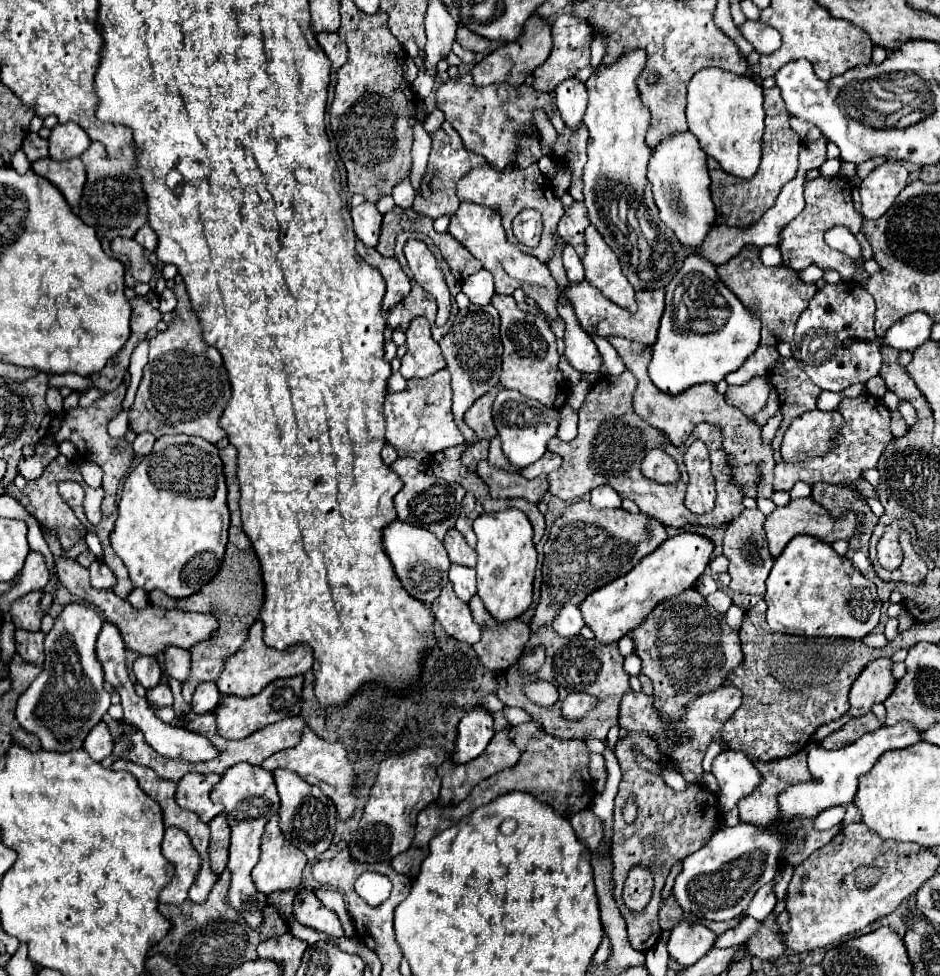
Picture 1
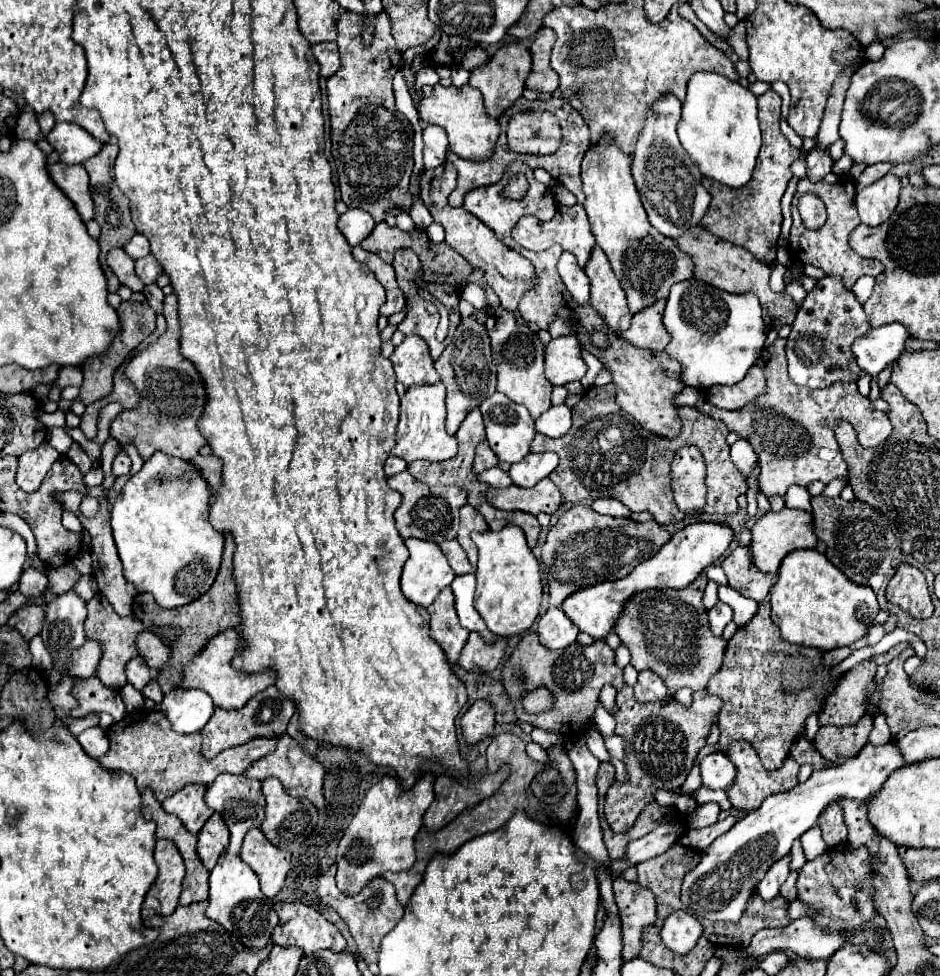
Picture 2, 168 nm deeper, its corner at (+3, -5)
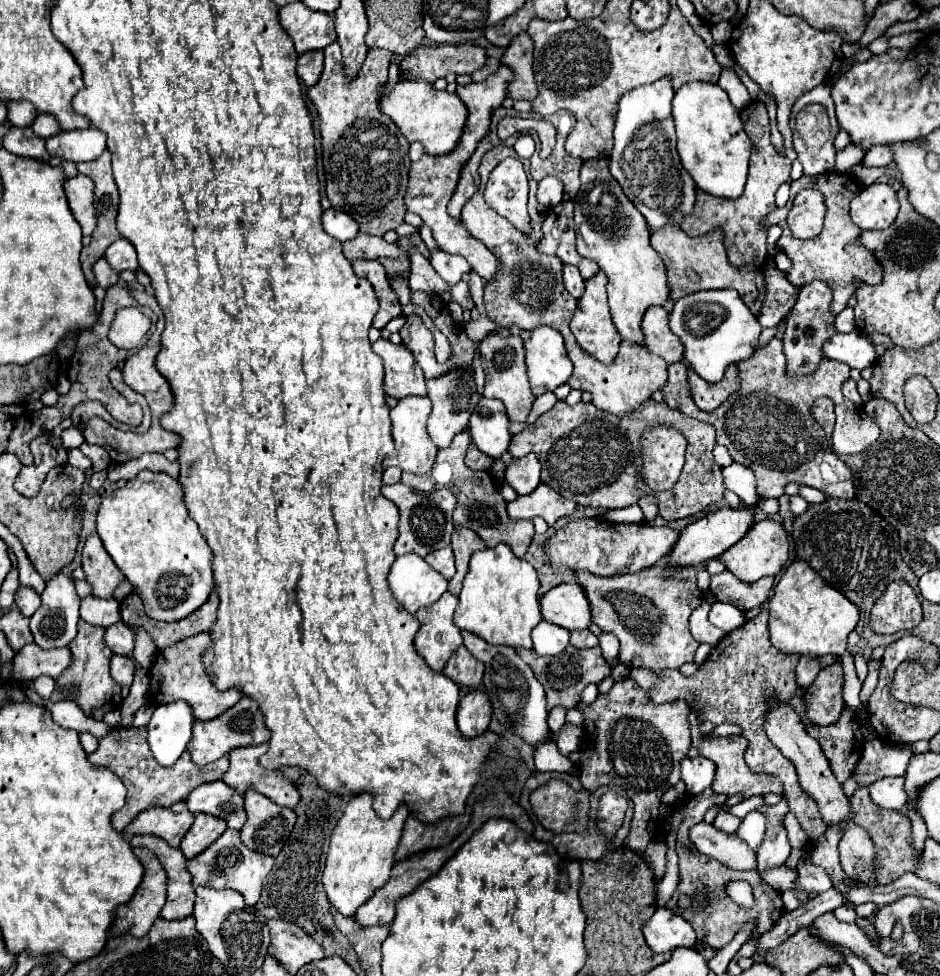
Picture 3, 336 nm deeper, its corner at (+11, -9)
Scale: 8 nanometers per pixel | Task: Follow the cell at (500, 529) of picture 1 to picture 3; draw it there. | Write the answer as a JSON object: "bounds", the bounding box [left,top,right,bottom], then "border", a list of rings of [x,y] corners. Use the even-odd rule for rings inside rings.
{"bounds":[454,543,542,649],"border":[[[506,543],[476,551],[476,555],[472,555],[470,559],[470,569],[460,591],[460,603],[454,613],[454,623],[460,629],[476,633],[492,645],[532,649],[530,631],[542,619],[538,587],[540,581],[536,569],[528,561],[512,555],[512,549]]]}

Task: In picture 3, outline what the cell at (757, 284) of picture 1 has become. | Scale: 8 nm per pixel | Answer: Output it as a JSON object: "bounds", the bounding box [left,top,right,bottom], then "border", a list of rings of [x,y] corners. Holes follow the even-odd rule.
{"bounds":[652,227,764,315],"border":[[[662,227],[652,233],[652,247],[662,255],[662,261],[668,269],[668,285],[670,285],[670,297],[672,301],[680,299],[686,293],[694,293],[700,289],[736,289],[742,297],[742,301],[752,309],[754,315],[760,313],[760,307],[764,303],[764,275],[756,267],[732,267],[728,263],[728,255],[722,243],[722,231],[714,231],[704,237],[690,237],[680,227]],[[688,269],[698,275],[698,281],[694,283],[688,277]]]}

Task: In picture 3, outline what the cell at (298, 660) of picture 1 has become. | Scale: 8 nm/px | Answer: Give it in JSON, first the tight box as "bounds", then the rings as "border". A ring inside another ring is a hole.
{"bounds":[150,633,244,719],"border":[[[200,633],[194,637],[188,637],[184,641],[178,641],[164,651],[158,651],[154,665],[150,667],[150,699],[156,703],[164,701],[174,701],[174,699],[184,699],[192,705],[194,717],[196,719],[214,719],[228,711],[232,705],[236,705],[244,693],[240,693],[236,687],[228,691],[218,691],[214,683],[208,679],[208,673],[204,671],[202,663],[202,653],[212,645],[212,637],[208,633]]]}

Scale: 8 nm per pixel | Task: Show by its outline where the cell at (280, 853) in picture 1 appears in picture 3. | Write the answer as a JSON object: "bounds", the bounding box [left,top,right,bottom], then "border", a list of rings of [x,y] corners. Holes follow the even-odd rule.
{"bounds":[188,829,274,905],"border":[[[226,829],[224,835],[218,841],[214,841],[204,853],[200,853],[196,859],[188,861],[188,869],[192,873],[192,881],[196,887],[198,885],[208,885],[208,887],[218,887],[218,889],[230,887],[230,889],[242,893],[248,905],[254,905],[260,899],[264,879],[270,873],[272,865],[274,865],[274,857],[260,855],[260,853],[244,847],[240,833],[234,829]]]}

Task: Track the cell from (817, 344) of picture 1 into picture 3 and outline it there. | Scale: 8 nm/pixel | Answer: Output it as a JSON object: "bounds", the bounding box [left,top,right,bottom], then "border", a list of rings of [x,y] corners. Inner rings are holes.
{"bounds":[784,279,836,377],"border":[[[822,279],[810,281],[808,285],[804,285],[798,293],[796,305],[790,309],[788,313],[788,321],[786,321],[786,331],[784,331],[784,355],[786,355],[786,375],[788,377],[806,377],[812,375],[812,371],[816,371],[816,367],[826,359],[824,357],[824,343],[836,335],[836,315],[830,311],[832,305],[832,287],[830,283],[822,283]]]}

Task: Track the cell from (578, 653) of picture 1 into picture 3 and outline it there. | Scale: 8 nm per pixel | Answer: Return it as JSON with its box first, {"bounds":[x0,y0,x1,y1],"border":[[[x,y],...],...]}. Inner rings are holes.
{"bounds":[516,645,610,711],"border":[[[568,645],[562,653],[552,655],[552,657],[538,657],[534,655],[532,649],[516,649],[516,653],[532,667],[536,679],[542,683],[544,691],[546,691],[546,701],[548,701],[548,711],[554,707],[564,707],[568,709],[576,709],[580,703],[580,693],[586,685],[594,683],[598,685],[602,679],[610,677],[610,665],[602,659],[600,647],[592,647],[592,649],[576,649],[572,645]]]}

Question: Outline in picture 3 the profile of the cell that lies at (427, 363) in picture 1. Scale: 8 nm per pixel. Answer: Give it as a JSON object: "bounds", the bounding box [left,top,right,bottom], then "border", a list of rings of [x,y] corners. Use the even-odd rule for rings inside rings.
{"bounds":[372,339,426,399],"border":[[[378,339],[372,345],[374,353],[378,353],[384,361],[384,391],[390,397],[402,399],[408,395],[426,395],[426,379],[416,363],[414,355],[400,345],[392,345],[388,339]]]}

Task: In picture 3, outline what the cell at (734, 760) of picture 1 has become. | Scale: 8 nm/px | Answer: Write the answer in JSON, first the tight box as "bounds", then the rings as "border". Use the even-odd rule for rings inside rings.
{"bounds":[682,757,716,795],"border":[[[684,757],[682,759],[682,781],[686,783],[686,791],[692,795],[698,795],[700,791],[708,789],[712,785],[712,779],[716,775],[716,765],[706,757]]]}

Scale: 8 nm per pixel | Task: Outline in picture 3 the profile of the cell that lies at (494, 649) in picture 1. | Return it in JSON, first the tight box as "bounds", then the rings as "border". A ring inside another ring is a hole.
{"bounds":[442,647,484,687],"border":[[[460,647],[450,657],[450,661],[446,663],[442,673],[458,685],[478,687],[482,683],[482,675],[484,675],[484,663],[480,663],[476,657],[472,657],[466,647]]]}

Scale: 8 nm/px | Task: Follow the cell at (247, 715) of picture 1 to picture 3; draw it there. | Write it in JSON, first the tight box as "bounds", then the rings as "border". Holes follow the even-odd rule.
{"bounds":[188,697,272,765],"border":[[[242,697],[234,707],[230,707],[220,717],[212,719],[212,721],[194,723],[192,739],[188,743],[188,753],[192,755],[192,761],[196,765],[208,765],[232,749],[246,747],[246,745],[260,745],[260,743],[266,743],[270,737],[272,735],[268,733],[268,727],[264,723],[264,715],[262,715],[258,703],[250,697]]]}

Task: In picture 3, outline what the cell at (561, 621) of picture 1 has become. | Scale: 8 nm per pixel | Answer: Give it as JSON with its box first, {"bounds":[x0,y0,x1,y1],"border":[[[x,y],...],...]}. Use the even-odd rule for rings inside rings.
{"bounds":[532,619,570,655],"border":[[[544,619],[532,629],[536,655],[556,655],[568,647],[568,639],[570,639],[570,631],[552,625]]]}

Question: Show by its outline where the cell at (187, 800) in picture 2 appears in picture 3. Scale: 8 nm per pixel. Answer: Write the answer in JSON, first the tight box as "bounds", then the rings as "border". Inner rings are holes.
{"bounds":[124,801,194,847],"border":[[[186,801],[174,803],[172,807],[154,807],[142,811],[126,829],[124,837],[132,837],[136,833],[150,833],[166,839],[172,847],[178,847],[184,835],[188,833],[188,827],[192,827],[194,813],[188,811]]]}

